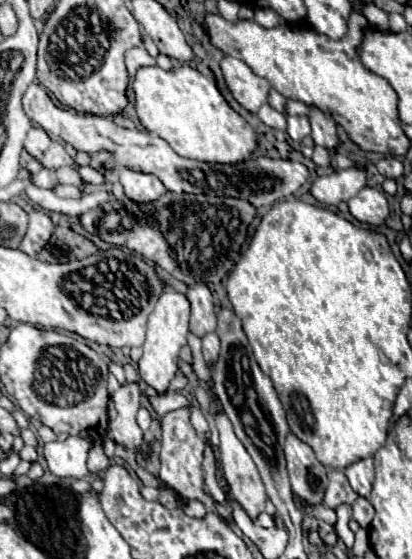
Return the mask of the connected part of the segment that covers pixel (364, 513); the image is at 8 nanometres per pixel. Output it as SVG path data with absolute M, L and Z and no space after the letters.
M359 497L355 503L353 503L353 519L361 525L361 527L369 527L371 519L375 516L375 509L373 505L365 499L365 497Z

